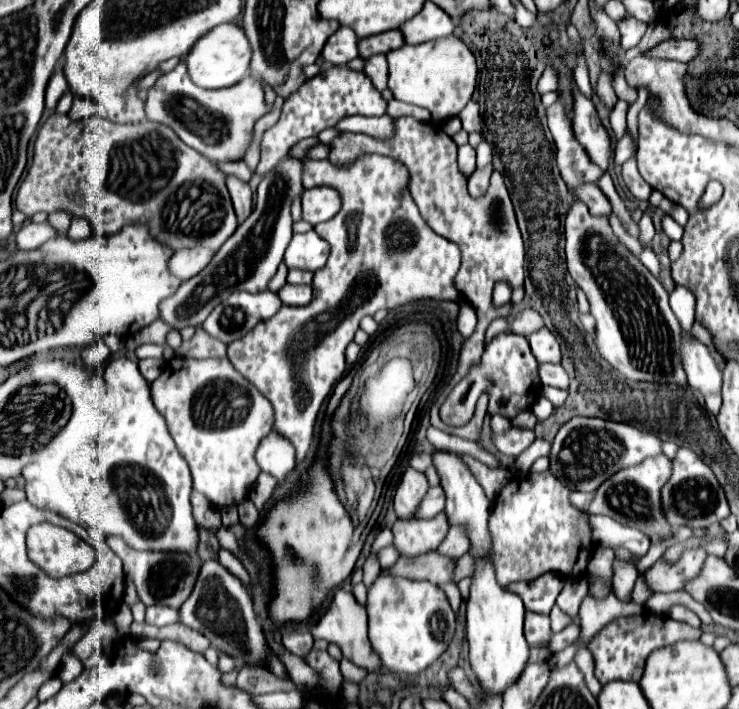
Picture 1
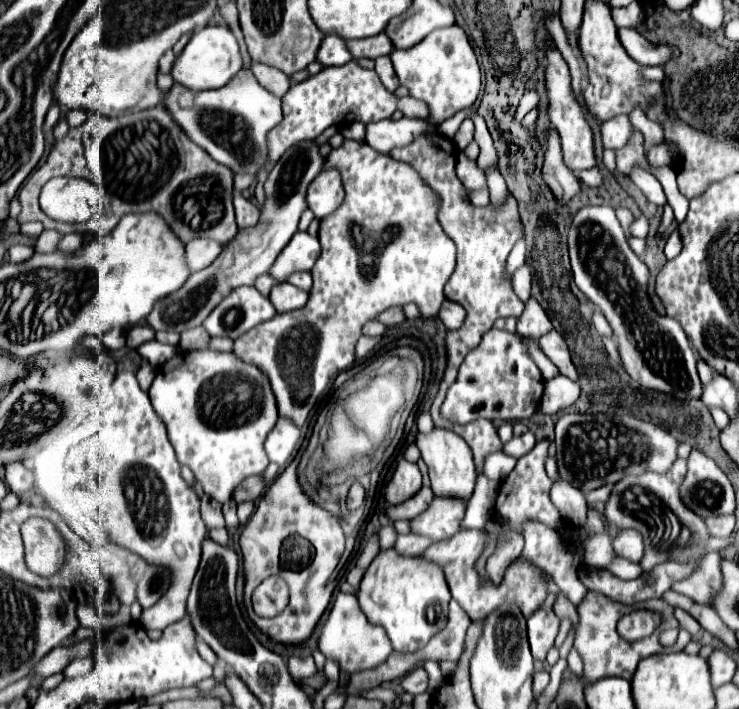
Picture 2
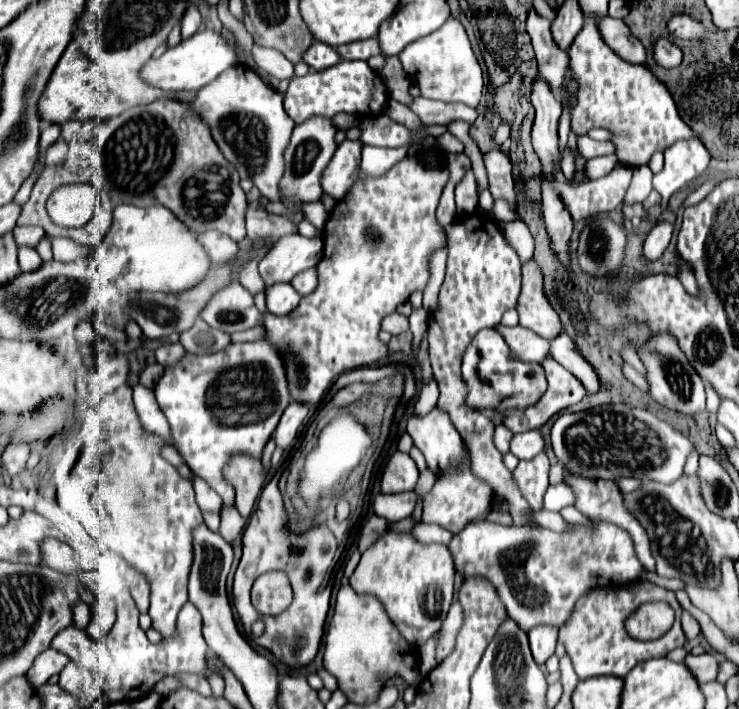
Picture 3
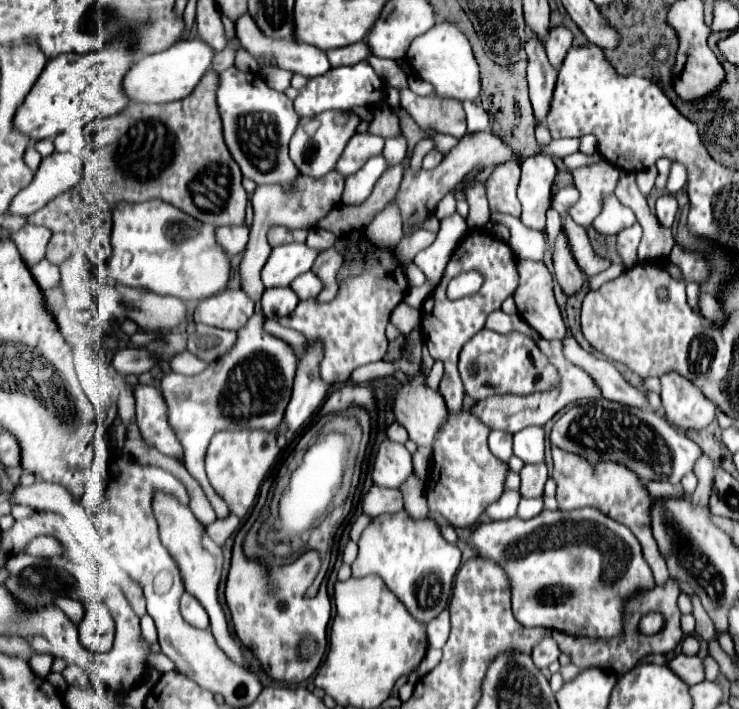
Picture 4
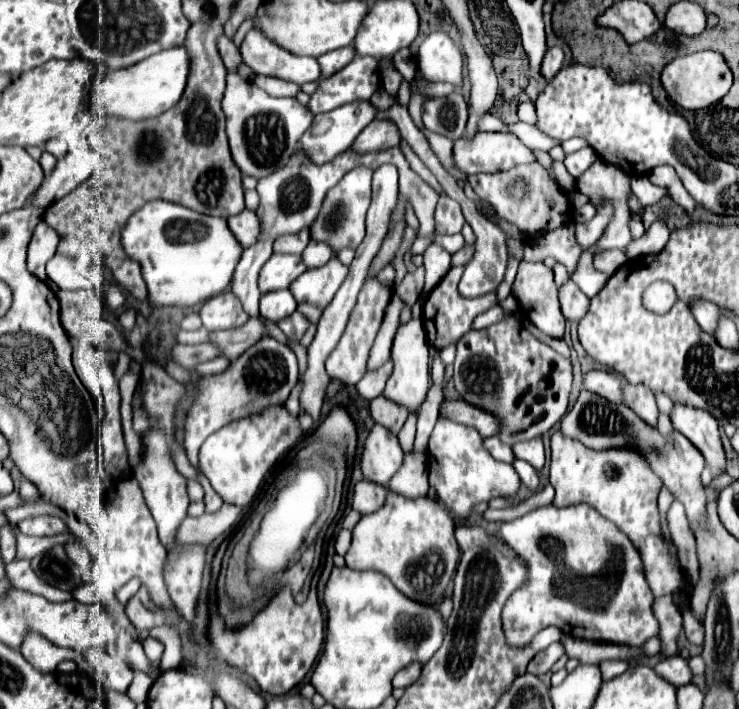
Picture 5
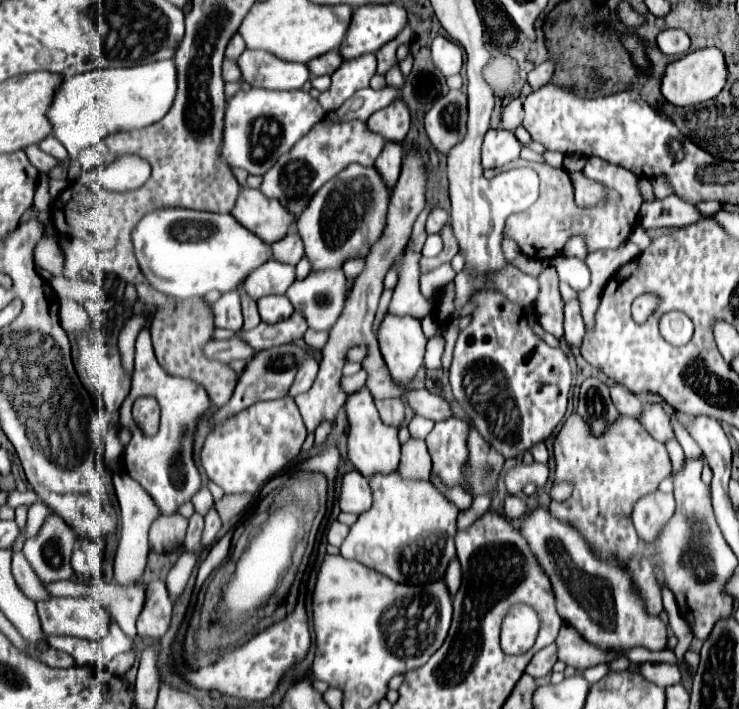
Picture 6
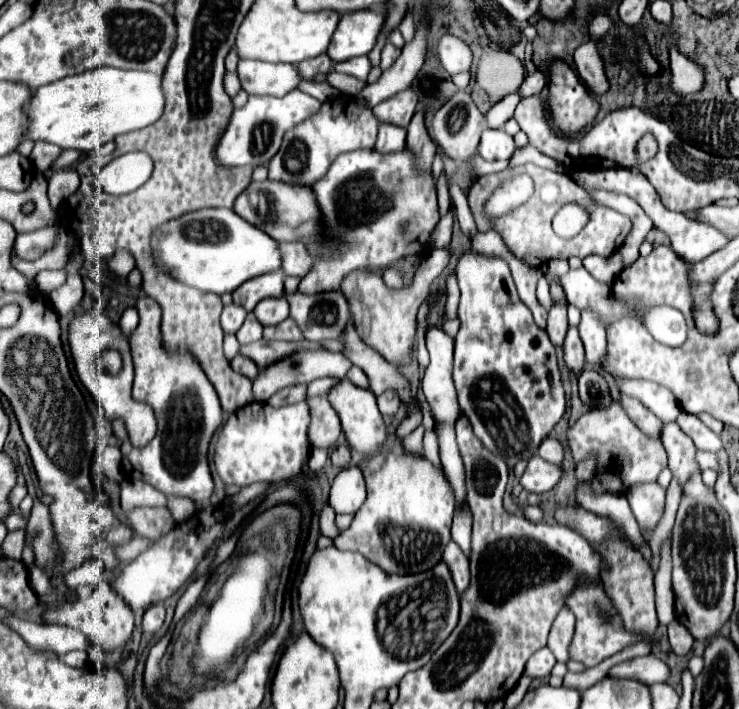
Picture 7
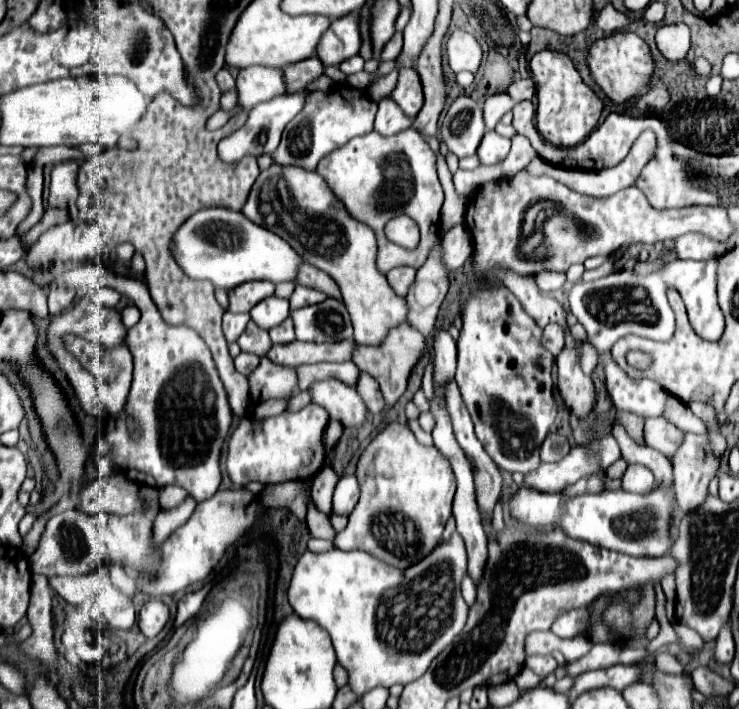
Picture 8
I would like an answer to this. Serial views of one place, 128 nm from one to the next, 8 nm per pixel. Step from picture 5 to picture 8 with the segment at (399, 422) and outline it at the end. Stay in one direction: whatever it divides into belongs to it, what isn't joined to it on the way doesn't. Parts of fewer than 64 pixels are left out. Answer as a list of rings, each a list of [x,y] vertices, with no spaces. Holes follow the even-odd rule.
[[[402,324],[400,328],[392,330],[392,336],[388,336],[388,344],[384,344],[384,348],[368,348],[368,346],[360,346],[360,344],[354,346],[352,362],[362,372],[368,372],[370,376],[374,376],[378,380],[382,396],[386,400],[386,408],[392,408],[398,402],[398,398],[404,394],[410,370],[414,368],[414,364],[418,362],[422,352],[424,352],[424,336],[410,324]]]

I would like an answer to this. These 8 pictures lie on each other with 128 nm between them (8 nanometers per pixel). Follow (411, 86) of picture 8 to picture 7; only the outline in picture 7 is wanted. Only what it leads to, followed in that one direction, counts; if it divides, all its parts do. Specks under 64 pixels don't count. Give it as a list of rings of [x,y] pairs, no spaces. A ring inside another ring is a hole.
[[[408,88],[408,92],[404,92],[404,94],[400,92],[400,96],[394,96],[392,100],[378,104],[376,108],[372,108],[372,112],[380,122],[406,128],[416,110],[416,102],[418,102],[416,94]]]

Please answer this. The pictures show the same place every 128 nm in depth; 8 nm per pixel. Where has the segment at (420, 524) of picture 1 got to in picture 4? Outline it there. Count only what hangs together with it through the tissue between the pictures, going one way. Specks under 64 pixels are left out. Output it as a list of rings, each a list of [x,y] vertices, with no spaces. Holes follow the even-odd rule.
[[[464,410],[460,416],[448,414],[448,424],[444,424],[440,440],[436,440],[426,484],[426,498],[432,518],[442,516],[454,528],[468,528],[492,502],[500,498],[504,490],[504,462],[488,450],[488,434],[490,428],[472,412]]]

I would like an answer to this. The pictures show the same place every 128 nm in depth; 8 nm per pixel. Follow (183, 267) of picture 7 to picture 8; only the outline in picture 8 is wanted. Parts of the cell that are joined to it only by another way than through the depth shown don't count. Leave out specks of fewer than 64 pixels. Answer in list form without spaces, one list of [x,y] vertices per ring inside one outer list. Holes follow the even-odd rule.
[[[206,208],[192,214],[172,238],[172,254],[192,280],[208,280],[216,288],[232,290],[248,280],[272,280],[274,284],[296,278],[300,256],[280,236],[252,224],[242,212]]]

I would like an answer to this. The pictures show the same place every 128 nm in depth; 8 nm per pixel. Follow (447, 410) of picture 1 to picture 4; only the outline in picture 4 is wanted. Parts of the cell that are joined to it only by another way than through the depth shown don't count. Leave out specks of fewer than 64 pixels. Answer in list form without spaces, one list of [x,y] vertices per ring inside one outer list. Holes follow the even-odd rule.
[[[488,328],[480,330],[476,336],[472,336],[462,352],[458,362],[460,378],[464,380],[464,388],[470,398],[486,400],[490,396],[498,394],[534,394],[544,392],[552,384],[556,384],[556,370],[552,364],[548,364],[546,356],[540,352],[540,348],[522,334],[498,334]]]

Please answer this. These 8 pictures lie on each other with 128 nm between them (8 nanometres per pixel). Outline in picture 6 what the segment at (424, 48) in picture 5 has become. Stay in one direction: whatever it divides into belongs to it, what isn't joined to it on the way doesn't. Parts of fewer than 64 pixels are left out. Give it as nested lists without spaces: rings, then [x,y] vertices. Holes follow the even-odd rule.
[[[444,36],[434,38],[430,46],[430,58],[446,78],[458,74],[462,68],[462,48]]]

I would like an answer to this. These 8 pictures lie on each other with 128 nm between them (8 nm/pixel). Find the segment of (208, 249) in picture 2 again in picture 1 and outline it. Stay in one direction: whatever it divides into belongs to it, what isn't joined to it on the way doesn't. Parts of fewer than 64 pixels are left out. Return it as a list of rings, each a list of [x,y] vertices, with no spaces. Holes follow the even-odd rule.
[[[186,248],[180,252],[174,252],[170,258],[170,272],[180,280],[190,280],[200,270],[206,268],[206,264],[212,260],[214,252],[208,252],[208,248]]]

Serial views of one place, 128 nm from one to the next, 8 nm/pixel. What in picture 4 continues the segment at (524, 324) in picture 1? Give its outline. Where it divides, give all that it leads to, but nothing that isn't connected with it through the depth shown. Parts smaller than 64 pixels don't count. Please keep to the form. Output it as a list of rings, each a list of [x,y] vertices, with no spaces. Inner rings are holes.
[[[518,260],[518,274],[520,274],[520,284],[514,294],[516,306],[520,316],[544,338],[544,340],[562,340],[566,334],[566,324],[562,320],[560,308],[554,300],[552,292],[552,274],[544,266],[544,262],[538,260]]]

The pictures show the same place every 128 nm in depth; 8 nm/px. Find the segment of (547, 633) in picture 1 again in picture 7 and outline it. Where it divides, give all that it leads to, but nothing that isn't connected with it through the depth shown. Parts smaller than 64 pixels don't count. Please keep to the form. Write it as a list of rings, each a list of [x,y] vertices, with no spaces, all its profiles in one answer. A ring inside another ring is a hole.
[[[540,648],[540,650],[534,652],[534,656],[526,662],[524,676],[530,676],[530,678],[548,678],[554,664],[556,664],[554,654],[552,654],[548,648]]]

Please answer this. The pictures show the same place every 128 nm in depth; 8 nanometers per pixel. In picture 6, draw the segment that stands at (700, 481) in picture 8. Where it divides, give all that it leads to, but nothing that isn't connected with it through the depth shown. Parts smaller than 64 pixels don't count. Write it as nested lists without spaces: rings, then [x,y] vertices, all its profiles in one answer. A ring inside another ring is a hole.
[[[644,400],[642,412],[640,412],[640,424],[650,432],[650,436],[654,436],[658,442],[666,442],[668,438],[674,436],[672,426],[670,426],[670,418],[664,412],[664,408],[660,404],[652,404],[648,400]]]

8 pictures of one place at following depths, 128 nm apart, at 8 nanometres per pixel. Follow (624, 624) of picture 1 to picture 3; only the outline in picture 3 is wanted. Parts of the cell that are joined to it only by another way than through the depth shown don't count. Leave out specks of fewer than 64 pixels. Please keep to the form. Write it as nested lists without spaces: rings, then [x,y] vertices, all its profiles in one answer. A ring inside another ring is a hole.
[[[640,582],[640,586],[634,586],[632,590],[624,590],[624,588],[618,588],[618,586],[592,588],[592,590],[588,590],[588,594],[580,596],[570,618],[560,626],[558,640],[566,646],[566,652],[572,658],[574,670],[576,670],[580,680],[586,680],[586,678],[592,678],[592,676],[604,676],[604,674],[624,678],[638,662],[666,656],[674,648],[684,646],[686,636],[680,628],[680,614],[682,614],[682,608],[676,602],[674,592],[660,588],[660,586],[654,586],[650,582]],[[656,600],[662,600],[662,602],[666,602],[674,608],[676,620],[674,620],[672,628],[658,640],[650,640],[650,642],[632,640],[624,632],[624,620],[638,606],[642,606],[646,602],[656,602]]]

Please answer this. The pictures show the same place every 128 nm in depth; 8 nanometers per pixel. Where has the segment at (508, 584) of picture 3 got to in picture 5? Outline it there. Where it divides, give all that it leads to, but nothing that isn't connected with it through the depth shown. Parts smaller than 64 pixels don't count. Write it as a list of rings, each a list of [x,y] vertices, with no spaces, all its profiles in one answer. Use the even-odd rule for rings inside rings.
[[[540,506],[516,520],[504,522],[502,530],[496,532],[496,538],[502,538],[502,542],[508,544],[520,558],[524,558],[528,566],[528,578],[524,580],[520,590],[516,590],[508,598],[508,606],[502,610],[504,630],[510,644],[524,646],[536,632],[546,626],[556,626],[568,636],[626,646],[642,646],[642,642],[656,636],[658,624],[652,616],[654,596],[644,576],[642,558],[628,536],[624,536],[624,532],[620,532],[616,524],[600,516],[592,506]]]

